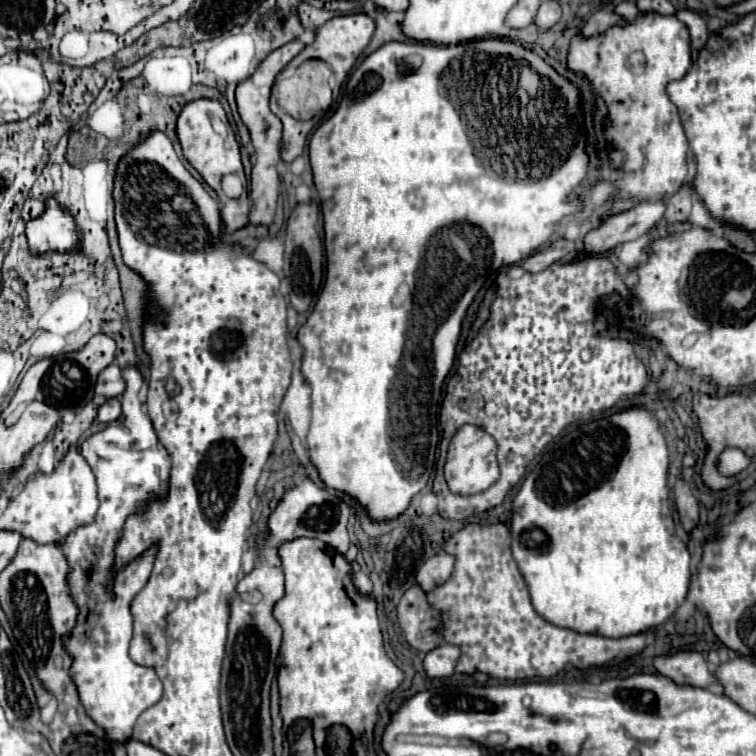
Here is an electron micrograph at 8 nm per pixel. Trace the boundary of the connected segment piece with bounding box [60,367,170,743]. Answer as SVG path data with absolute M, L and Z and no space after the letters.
M126 367L122 373L126 379L126 391L122 395L122 417L110 423L104 431L88 437L80 447L80 453L92 467L98 483L100 507L96 519L88 525L82 525L80 529L74 529L60 547L72 567L68 585L80 611L72 637L64 639L66 651L74 657L70 673L86 713L100 727L104 727L110 739L124 743L130 739L138 715L154 705L162 695L162 683L154 669L134 665L128 657L128 643L132 637L130 601L150 577L154 549L146 551L140 559L118 571L114 583L116 599L108 597L106 581L114 563L114 545L120 539L126 517L130 513L142 511L148 499L164 497L168 493L170 455L164 445L160 445L152 429L152 421L142 411L142 403L138 399L138 391L142 387L140 371L136 367Z

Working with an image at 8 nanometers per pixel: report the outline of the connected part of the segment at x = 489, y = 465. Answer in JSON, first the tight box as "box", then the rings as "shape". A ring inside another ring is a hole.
{"box":[446,425,500,495],"shape":[[[464,425],[456,431],[456,435],[450,441],[448,449],[448,459],[446,459],[446,483],[452,493],[456,495],[472,495],[478,491],[484,491],[486,485],[492,485],[500,477],[498,469],[498,459],[496,459],[496,441],[490,433],[480,429],[478,425]],[[470,479],[480,479],[480,481],[470,481]]]}

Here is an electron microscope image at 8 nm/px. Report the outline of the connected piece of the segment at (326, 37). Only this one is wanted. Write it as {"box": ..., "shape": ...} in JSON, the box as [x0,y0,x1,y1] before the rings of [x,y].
{"box":[290,13,374,85],"shape":[[[358,13],[358,15],[344,15],[344,17],[334,17],[330,21],[326,21],[322,27],[318,27],[316,31],[316,39],[312,45],[304,47],[298,57],[290,63],[290,67],[298,67],[298,63],[306,61],[306,59],[324,59],[332,65],[334,69],[334,75],[338,79],[338,83],[342,85],[346,75],[350,73],[354,61],[358,59],[358,55],[362,53],[362,49],[370,43],[372,39],[372,33],[374,33],[374,21],[364,15],[364,13]]]}

